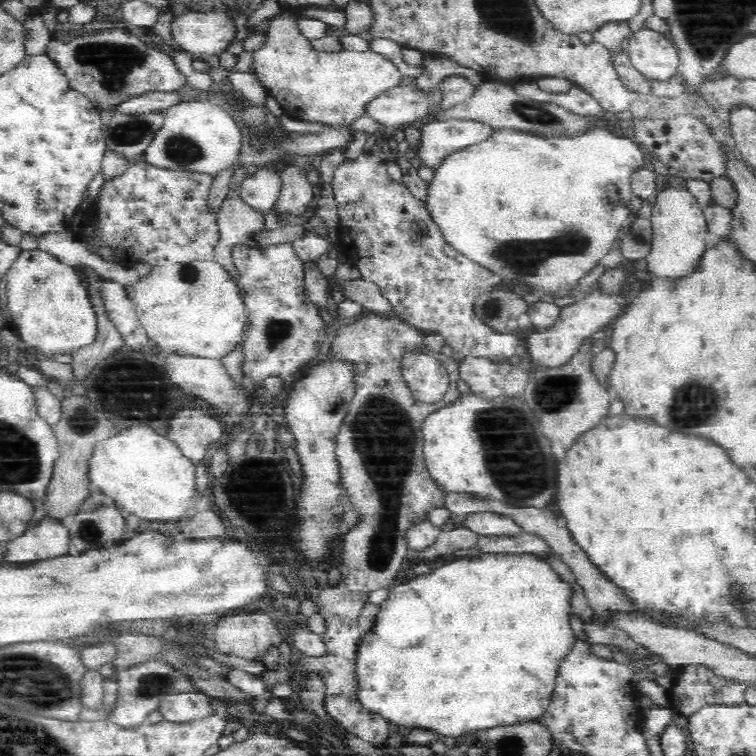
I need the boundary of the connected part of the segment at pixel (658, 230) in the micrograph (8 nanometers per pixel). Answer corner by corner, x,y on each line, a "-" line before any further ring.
666,186
652,197
653,208
649,218
653,230
651,251
645,258
648,271
653,277
682,277
696,269
706,248
708,225
703,209
692,193
680,186

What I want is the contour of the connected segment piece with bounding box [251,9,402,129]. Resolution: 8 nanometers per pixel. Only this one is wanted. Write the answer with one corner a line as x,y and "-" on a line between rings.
282,9
270,19
270,27
264,34
262,44
251,51
253,60
251,69
255,72
256,79
264,90
267,90
267,95
278,102
283,114
310,124
322,124
328,129
348,127
366,115
367,108
380,95
399,86
402,75
386,57
374,51
354,52
342,49
340,52
320,52
313,47
311,40
301,33
299,19
298,16

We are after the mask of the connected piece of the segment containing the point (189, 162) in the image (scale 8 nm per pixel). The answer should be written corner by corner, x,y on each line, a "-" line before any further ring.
189,100
163,113
164,124
142,155
150,164
173,171
215,175
238,160
242,130
224,107
210,101

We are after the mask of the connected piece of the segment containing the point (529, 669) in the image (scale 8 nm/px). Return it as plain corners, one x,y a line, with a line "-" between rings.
481,553
474,557
456,559
434,569
431,573
418,575
404,584
391,588
389,599
379,606
372,632
364,634
362,643
359,644
359,696
362,696
363,704
398,725
423,726
437,730
443,736
452,737
468,735
480,729
534,721
550,708
555,695
559,666
575,650
578,641
570,625
570,616
573,613
570,604
575,587
564,582
555,568
548,564
548,560
538,555

